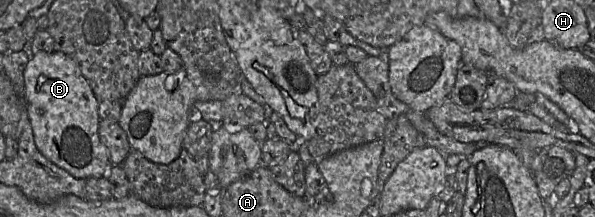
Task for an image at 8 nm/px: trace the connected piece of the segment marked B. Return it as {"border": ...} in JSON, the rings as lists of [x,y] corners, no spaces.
{"border":[[[60,51],[31,55],[24,70],[25,106],[39,151],[51,162],[77,178],[106,177],[110,162],[108,149],[99,137],[100,116],[97,99],[79,65]]]}

